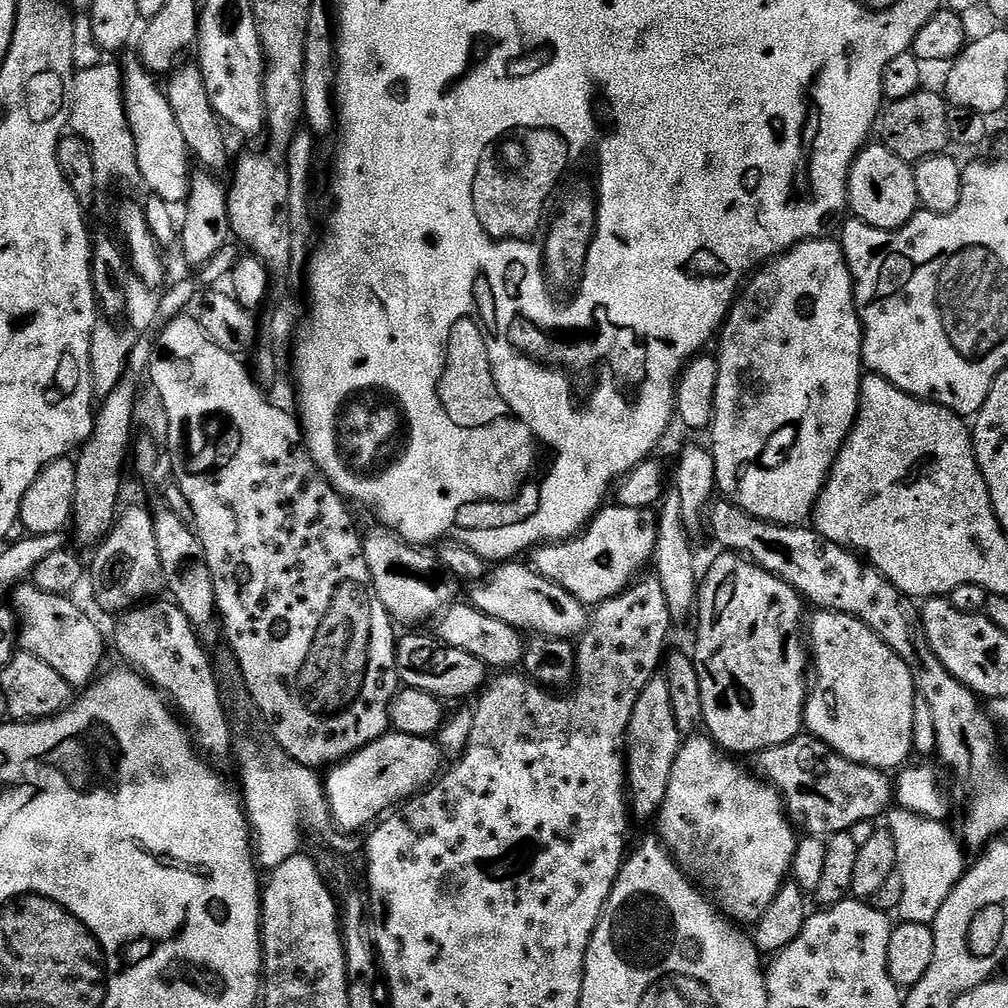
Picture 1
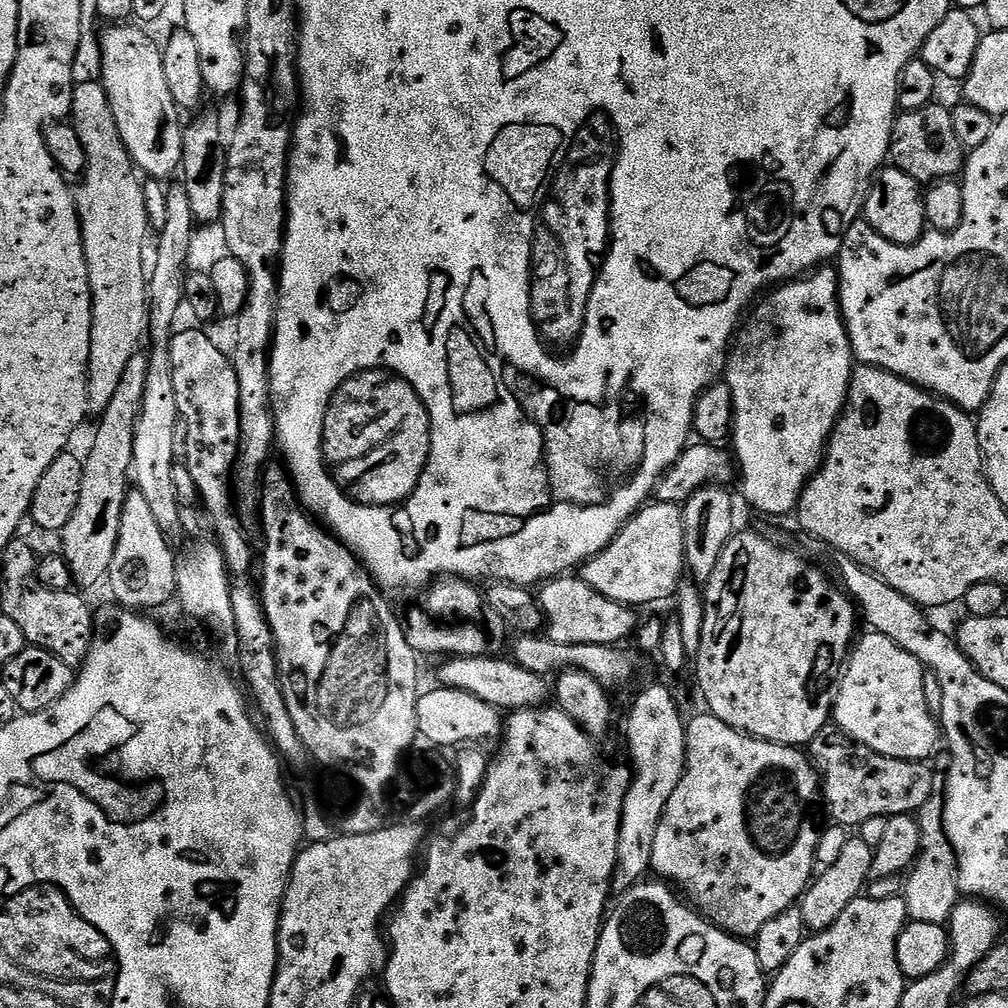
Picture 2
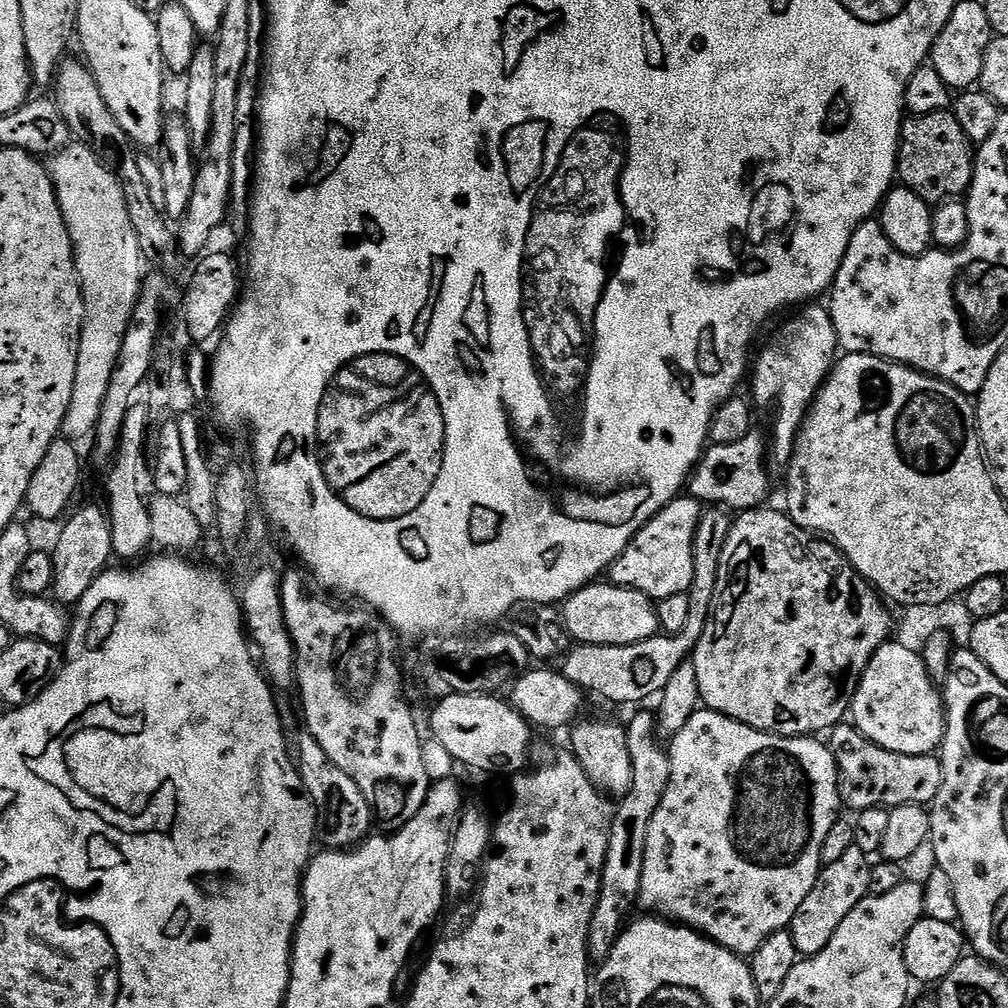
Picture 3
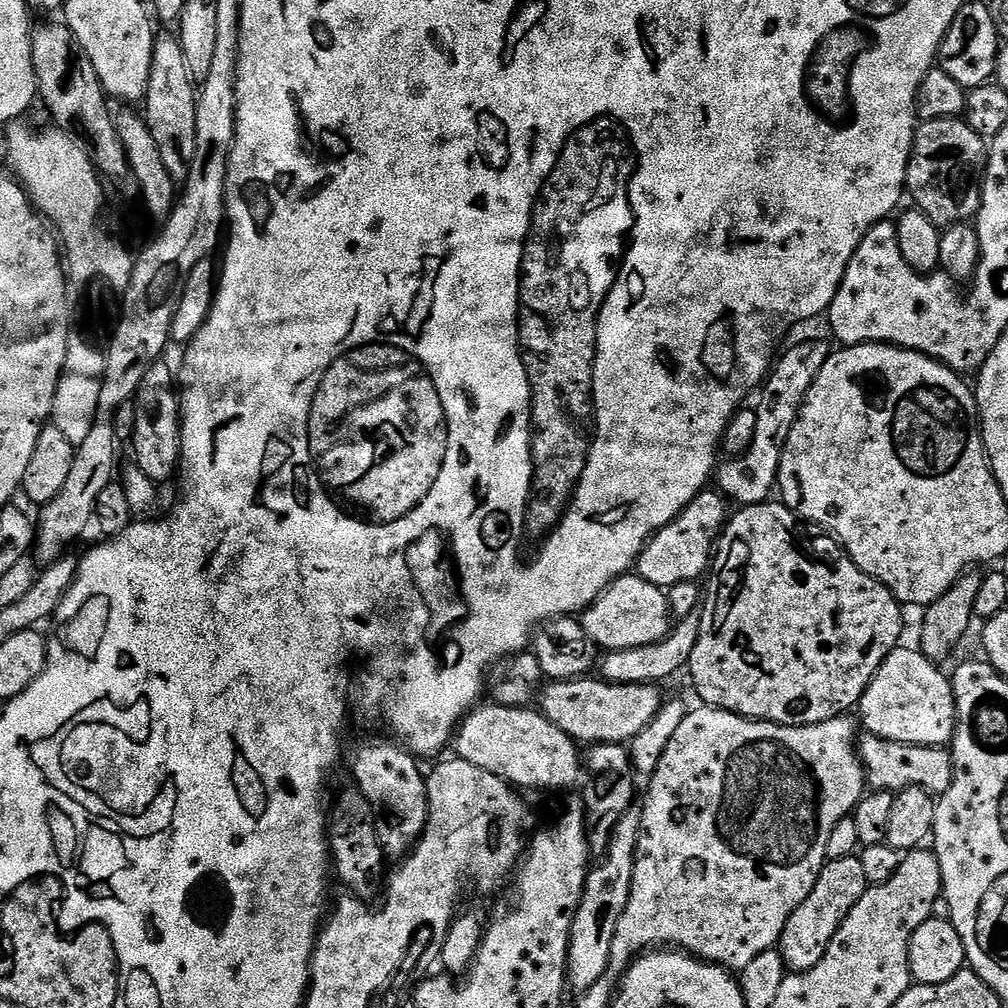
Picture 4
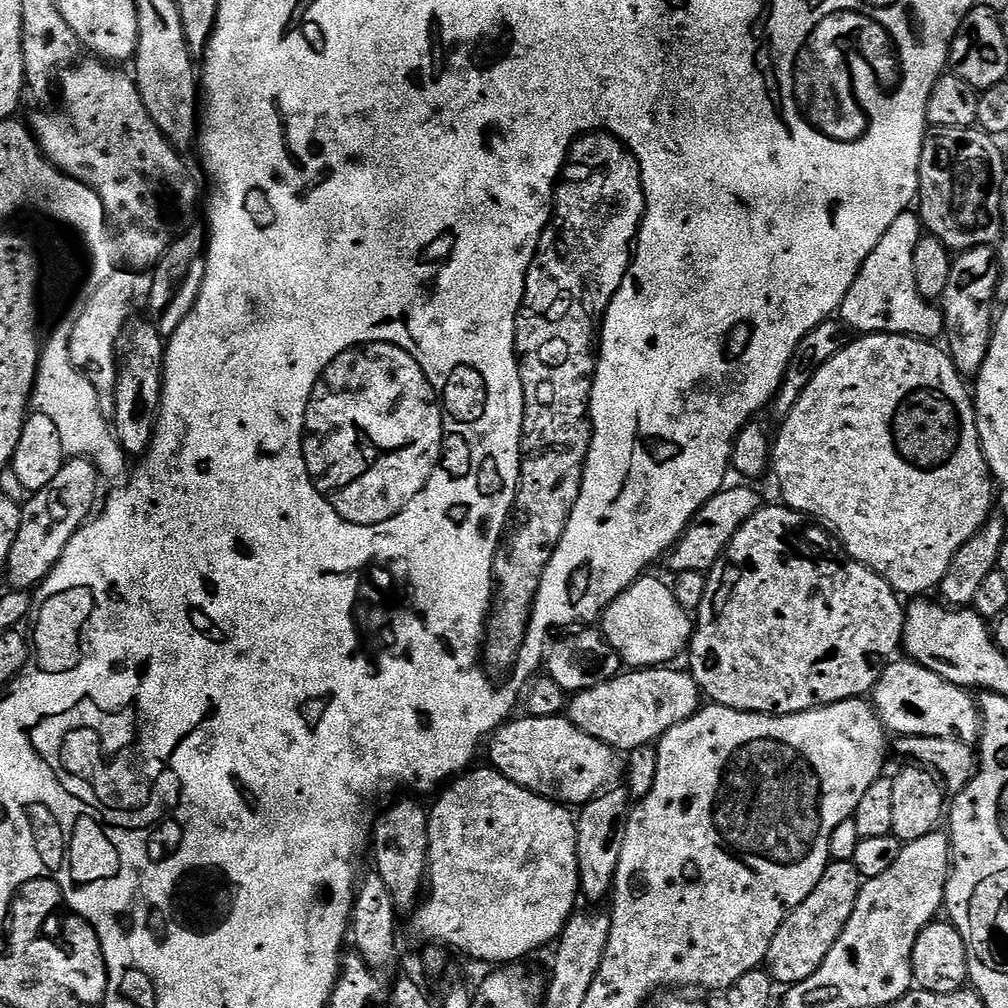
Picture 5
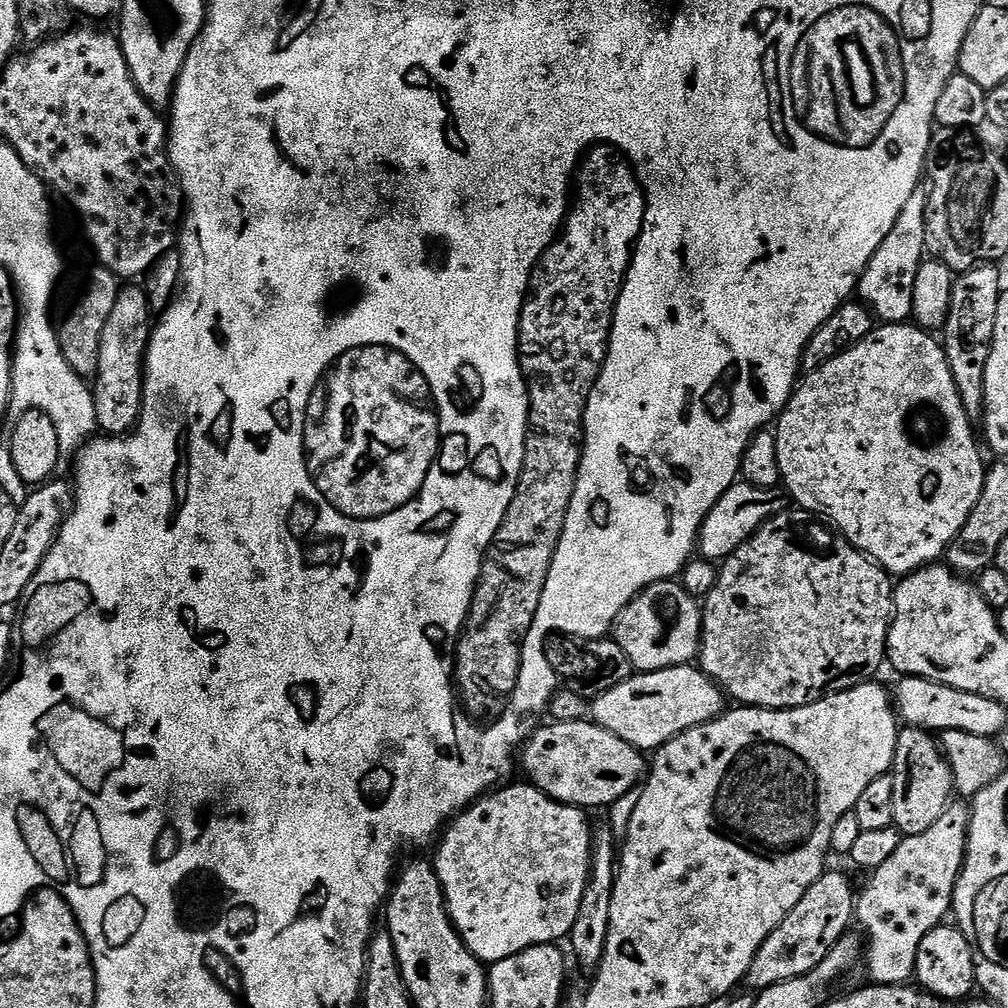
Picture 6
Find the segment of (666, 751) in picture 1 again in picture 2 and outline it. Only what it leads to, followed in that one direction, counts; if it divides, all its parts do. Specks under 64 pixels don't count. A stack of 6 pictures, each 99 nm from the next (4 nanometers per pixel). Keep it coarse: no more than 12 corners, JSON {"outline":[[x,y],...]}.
{"outline":[[670,689],[628,712],[631,772],[612,891],[649,875],[688,734]]}

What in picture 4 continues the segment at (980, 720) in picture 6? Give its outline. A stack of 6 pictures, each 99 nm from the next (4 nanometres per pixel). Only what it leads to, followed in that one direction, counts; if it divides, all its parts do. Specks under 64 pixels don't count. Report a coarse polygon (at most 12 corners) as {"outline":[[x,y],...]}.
{"outline":[[896,648],[858,713],[873,736],[948,746],[951,679]]}

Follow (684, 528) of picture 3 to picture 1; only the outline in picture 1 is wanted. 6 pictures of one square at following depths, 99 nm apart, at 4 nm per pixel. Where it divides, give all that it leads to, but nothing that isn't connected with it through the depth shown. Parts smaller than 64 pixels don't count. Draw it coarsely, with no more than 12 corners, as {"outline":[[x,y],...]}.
{"outline":[[605,506],[579,536],[531,549],[585,606],[653,563],[655,511]]}

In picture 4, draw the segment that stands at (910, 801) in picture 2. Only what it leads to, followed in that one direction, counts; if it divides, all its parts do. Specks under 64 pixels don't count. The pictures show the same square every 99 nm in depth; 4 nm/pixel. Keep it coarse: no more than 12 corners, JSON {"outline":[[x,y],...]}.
{"outline":[[864,734],[858,755],[873,792],[950,790],[947,747]]}

